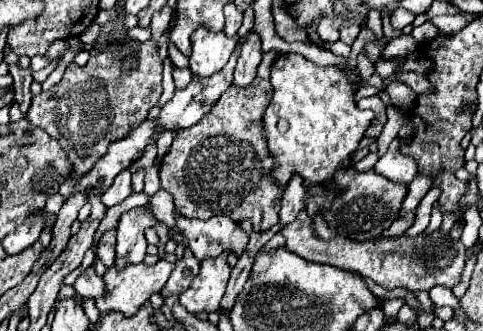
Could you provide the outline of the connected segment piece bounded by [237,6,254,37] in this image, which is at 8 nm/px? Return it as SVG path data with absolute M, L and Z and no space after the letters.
M249 6L245 11L243 15L243 22L238 30L237 36L244 37L246 33L250 32L253 29L254 26L254 11L252 6Z

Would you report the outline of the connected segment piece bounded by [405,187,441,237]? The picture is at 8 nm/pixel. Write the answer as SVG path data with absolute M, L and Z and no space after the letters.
M432 187L421 200L416 209L416 220L405 232L406 236L415 237L425 230L430 222L433 204L438 200L440 193L440 189L437 187Z

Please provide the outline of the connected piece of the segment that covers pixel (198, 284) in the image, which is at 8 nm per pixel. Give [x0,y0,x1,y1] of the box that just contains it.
[180,253,230,313]

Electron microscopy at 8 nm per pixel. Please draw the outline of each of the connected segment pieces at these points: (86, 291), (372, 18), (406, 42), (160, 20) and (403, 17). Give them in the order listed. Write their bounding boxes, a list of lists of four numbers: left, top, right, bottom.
[[74,269,106,299],[366,9,384,39],[382,35,416,59],[150,7,172,43],[390,9,416,29]]

